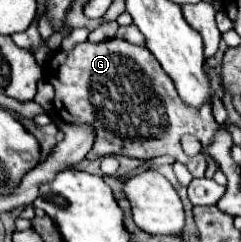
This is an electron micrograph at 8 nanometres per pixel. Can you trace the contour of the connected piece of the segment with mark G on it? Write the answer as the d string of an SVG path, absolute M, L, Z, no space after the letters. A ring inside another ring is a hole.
M112 38L100 44L90 42L76 44L70 52L56 52L52 56L50 64L46 66L46 80L54 86L56 92L54 96L56 116L68 124L94 128L94 146L86 154L88 160L112 154L122 154L138 160L148 160L154 156L172 156L176 162L182 162L194 178L204 178L210 154L202 150L196 156L186 156L180 140L184 134L192 134L200 140L202 146L210 146L220 130L220 124L214 122L214 118L210 118L210 110L208 116L194 116L194 112L188 106L182 106L182 100L178 98L168 74L162 70L162 66L158 66L158 60L144 46L136 46L120 38Z

